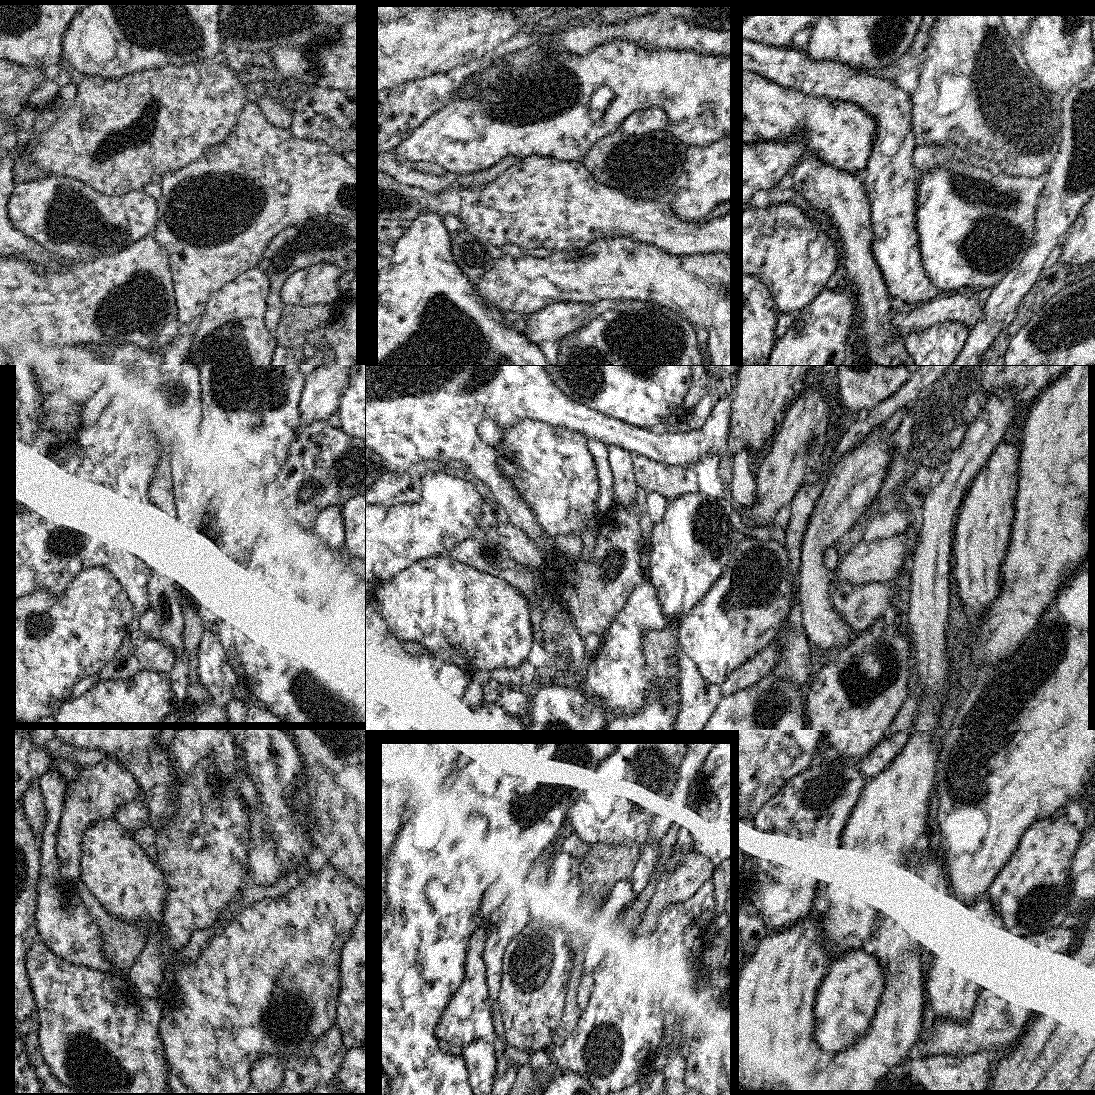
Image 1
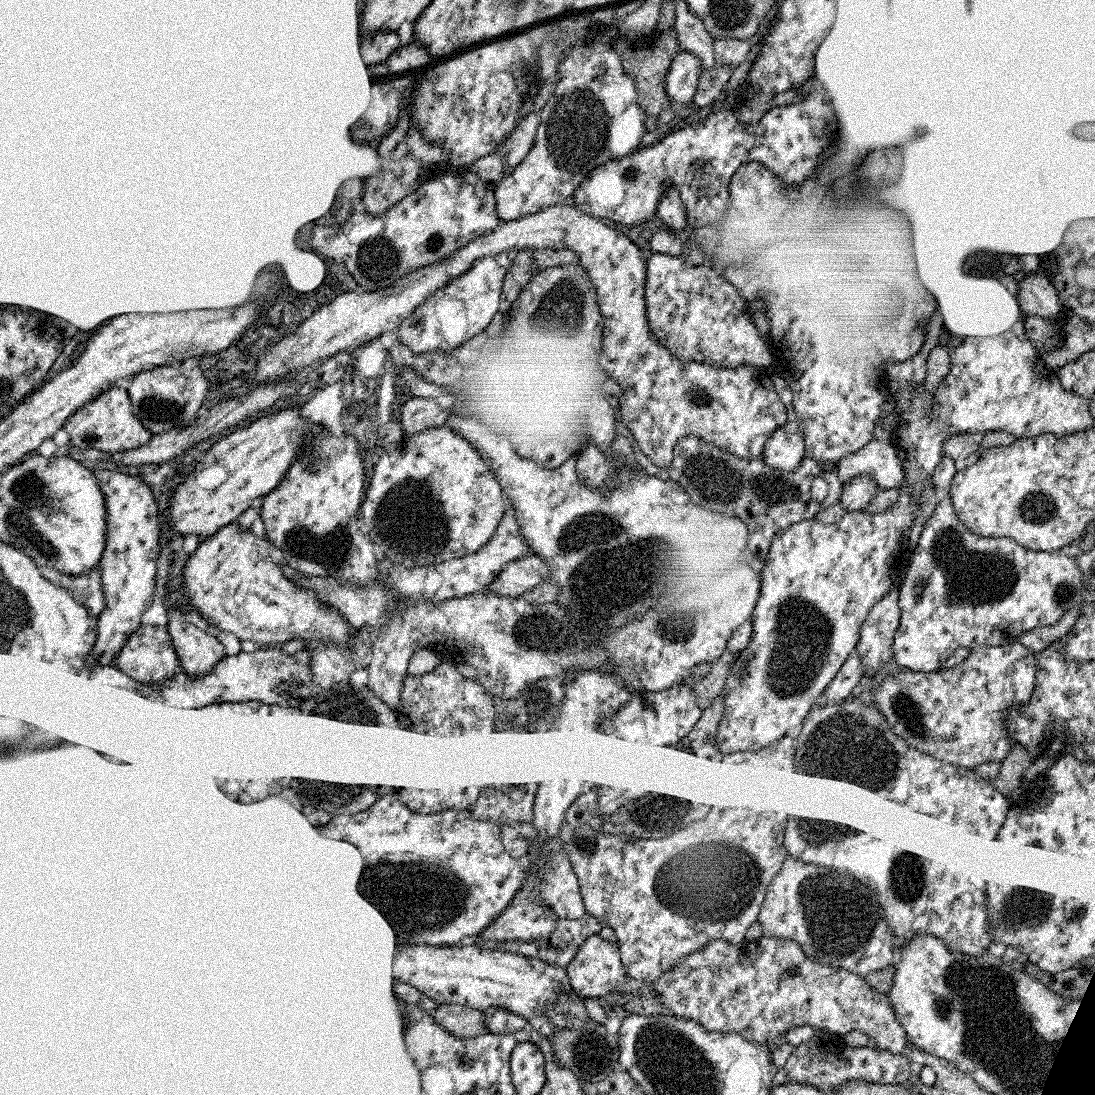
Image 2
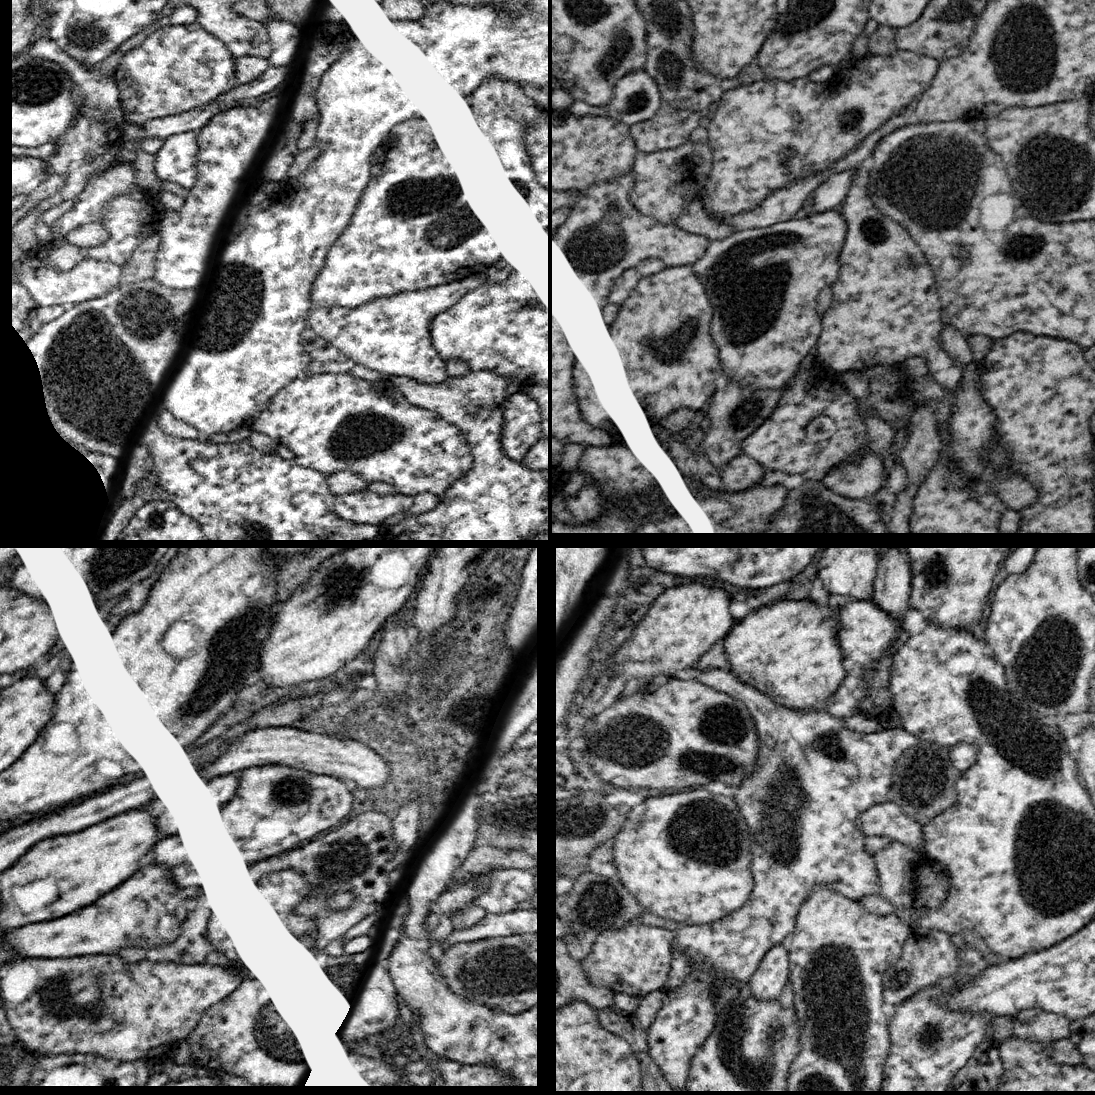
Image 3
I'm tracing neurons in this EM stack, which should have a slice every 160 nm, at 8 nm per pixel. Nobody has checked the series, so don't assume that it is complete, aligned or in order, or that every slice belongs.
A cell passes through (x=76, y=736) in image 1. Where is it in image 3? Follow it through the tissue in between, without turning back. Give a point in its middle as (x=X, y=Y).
(x=521, y=328)

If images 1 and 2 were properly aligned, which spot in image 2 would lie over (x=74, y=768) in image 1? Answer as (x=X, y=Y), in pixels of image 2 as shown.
(x=1075, y=366)

